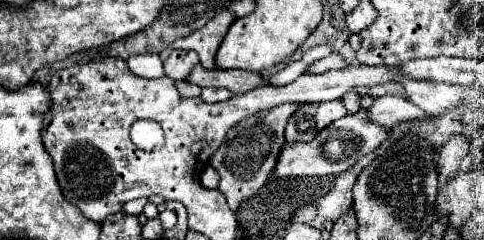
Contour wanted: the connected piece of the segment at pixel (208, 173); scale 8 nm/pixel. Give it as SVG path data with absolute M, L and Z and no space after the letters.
M207 165L207 167L203 169L203 173L201 173L201 183L203 183L207 189L217 189L217 185L219 185L219 173L217 173L211 165Z

